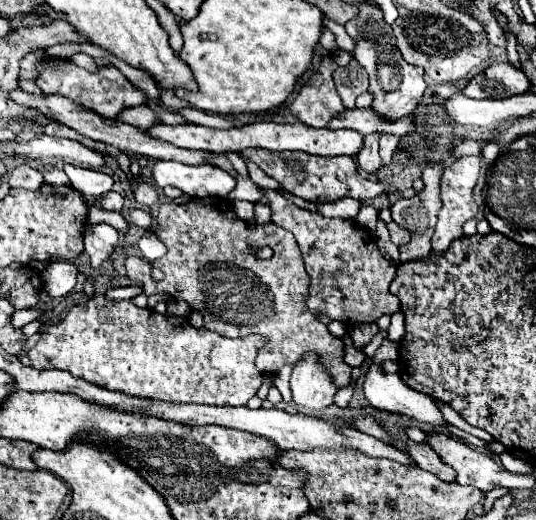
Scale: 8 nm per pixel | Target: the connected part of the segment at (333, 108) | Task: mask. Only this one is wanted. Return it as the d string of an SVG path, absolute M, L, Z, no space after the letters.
M325 57L319 71L309 79L309 85L305 85L295 97L291 111L305 125L327 127L331 117L345 111L333 85L331 73L335 69L337 69L337 63L333 61L333 57Z

